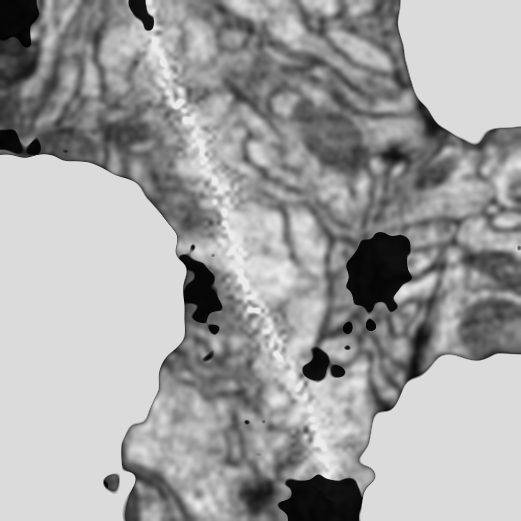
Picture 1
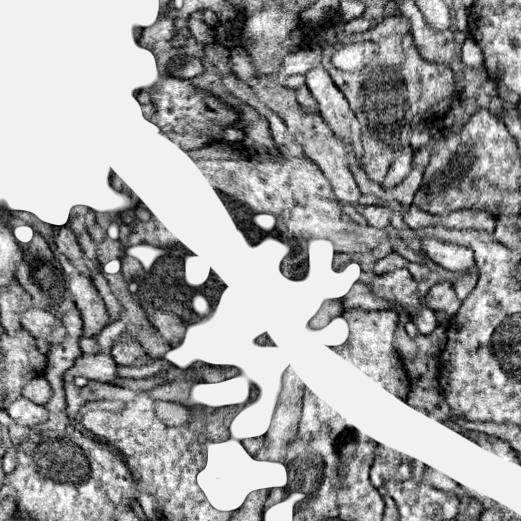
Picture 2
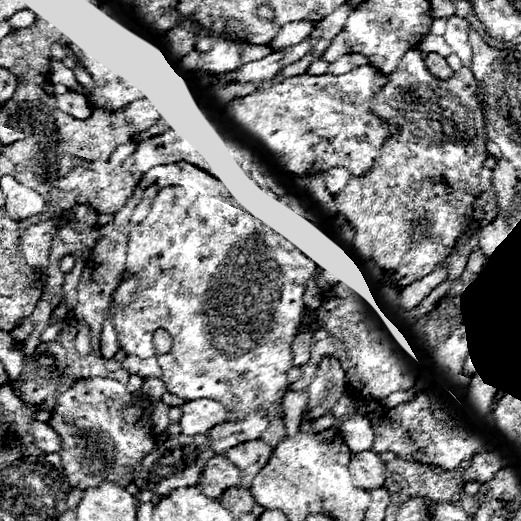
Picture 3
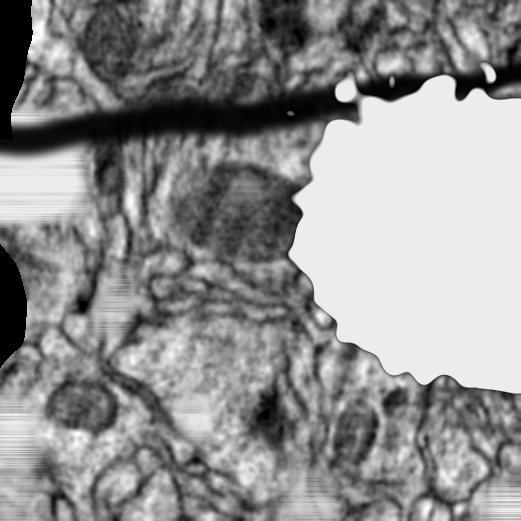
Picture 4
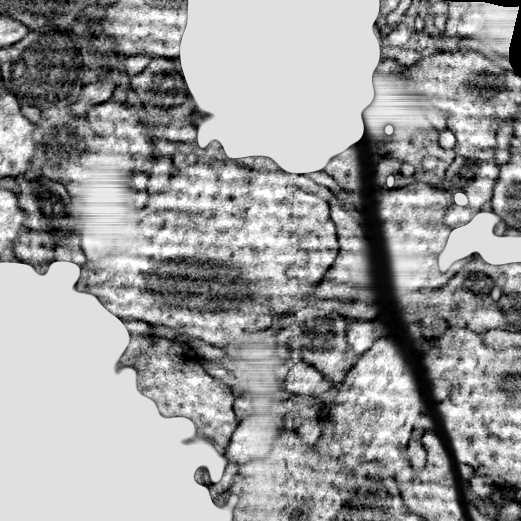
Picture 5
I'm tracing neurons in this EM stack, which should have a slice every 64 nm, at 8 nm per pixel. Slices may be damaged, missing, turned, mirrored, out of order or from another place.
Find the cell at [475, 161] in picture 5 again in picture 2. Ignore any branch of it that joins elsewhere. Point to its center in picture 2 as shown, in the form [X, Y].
[485, 167]

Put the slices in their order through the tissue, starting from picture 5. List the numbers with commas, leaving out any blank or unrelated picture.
5, 3, 1, 4, 2

